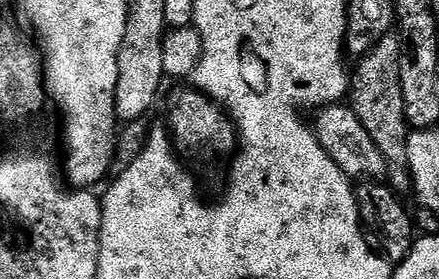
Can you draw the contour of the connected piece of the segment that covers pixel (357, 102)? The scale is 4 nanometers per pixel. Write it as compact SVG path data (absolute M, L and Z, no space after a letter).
M388 34L379 39L353 68L350 77L349 107L361 118L361 126L369 130L369 138L377 142L377 150L387 163L386 183L396 194L410 193L411 171L409 170L409 150L407 137L409 125L405 118L405 98L401 94L401 50L403 44L398 35Z

